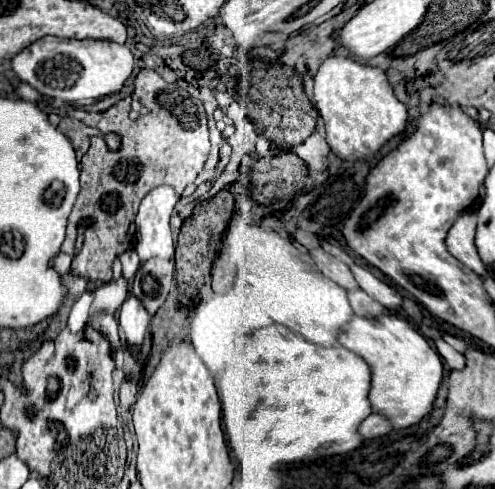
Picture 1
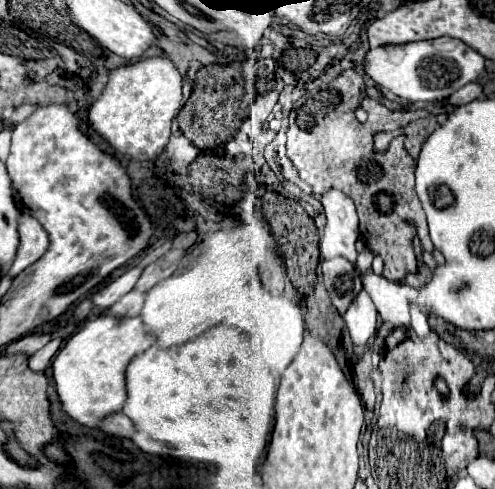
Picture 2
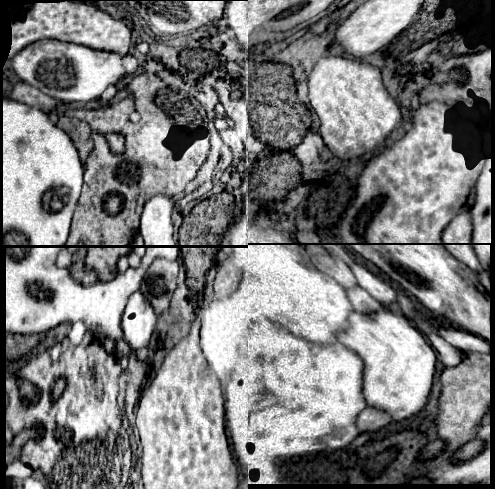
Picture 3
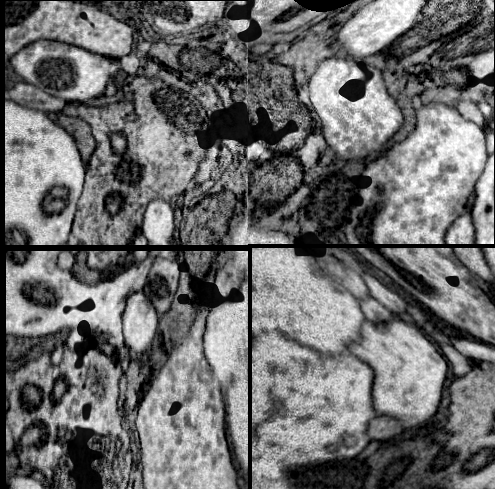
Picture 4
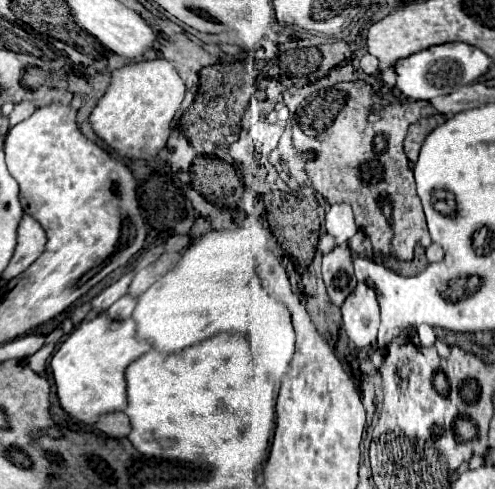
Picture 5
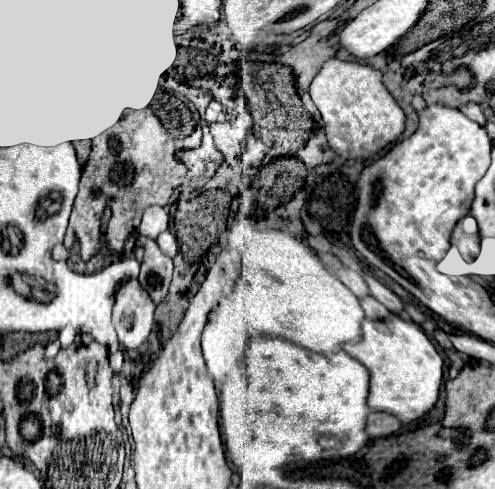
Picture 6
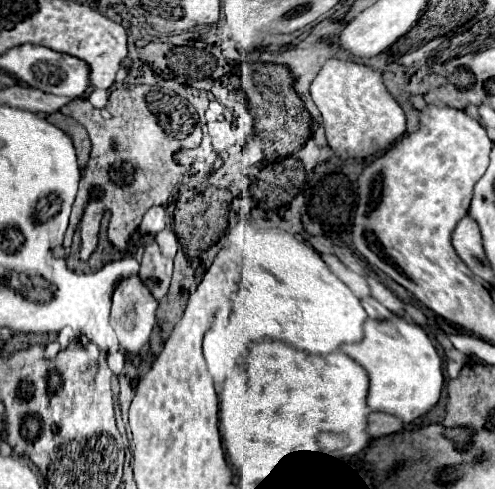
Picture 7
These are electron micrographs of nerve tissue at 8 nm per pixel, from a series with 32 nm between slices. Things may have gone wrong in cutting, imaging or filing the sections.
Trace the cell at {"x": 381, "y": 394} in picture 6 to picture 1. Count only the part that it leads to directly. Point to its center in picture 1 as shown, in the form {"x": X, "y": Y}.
{"x": 406, "y": 372}

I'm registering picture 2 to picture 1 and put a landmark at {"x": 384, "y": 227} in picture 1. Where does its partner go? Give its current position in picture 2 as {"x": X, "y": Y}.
{"x": 110, "y": 227}

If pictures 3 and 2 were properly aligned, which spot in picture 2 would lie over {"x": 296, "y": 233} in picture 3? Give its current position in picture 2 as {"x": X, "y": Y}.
{"x": 194, "y": 235}

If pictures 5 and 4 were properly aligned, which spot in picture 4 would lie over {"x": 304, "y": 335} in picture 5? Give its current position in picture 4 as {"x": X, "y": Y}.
{"x": 196, "y": 341}

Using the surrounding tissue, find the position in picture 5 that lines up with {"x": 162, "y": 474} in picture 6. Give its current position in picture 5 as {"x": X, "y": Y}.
{"x": 332, "y": 474}

